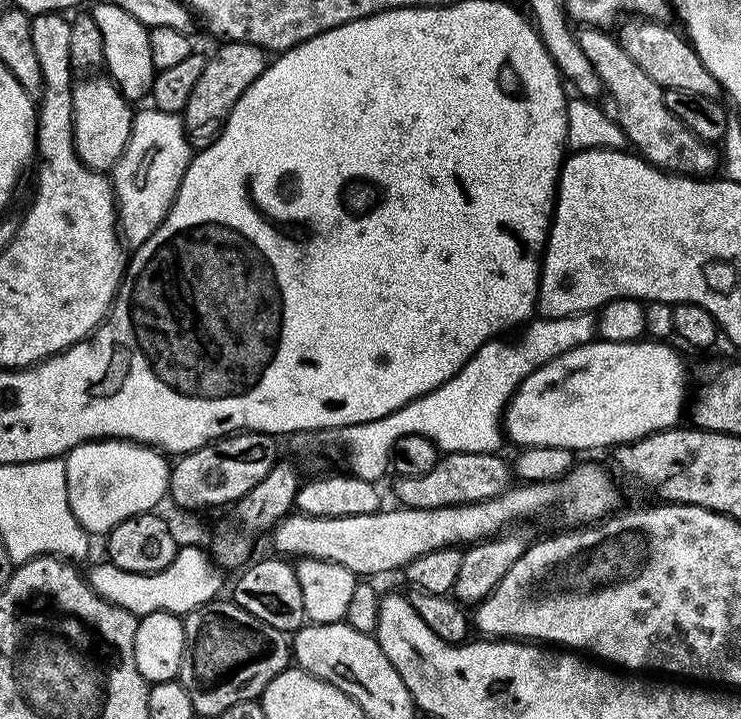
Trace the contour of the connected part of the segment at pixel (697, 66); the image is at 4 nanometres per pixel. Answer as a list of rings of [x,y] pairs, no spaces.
[[[636,18],[633,24],[628,24],[624,29],[621,30],[620,36],[618,35],[619,43],[624,45],[624,49],[626,50],[626,54],[630,54],[630,58],[634,58],[634,62],[638,62],[638,66],[642,66],[642,70],[646,70],[646,74],[650,74],[650,78],[654,78],[654,82],[660,88],[673,88],[674,90],[690,90],[690,94],[706,94],[707,96],[716,96],[718,92],[718,83],[715,77],[712,76],[710,70],[706,68],[702,58],[698,56],[695,50],[692,49],[692,43],[689,42],[687,38],[685,38],[679,31],[675,32],[672,28],[667,28],[666,25],[660,24],[664,22],[657,22],[652,18]]]

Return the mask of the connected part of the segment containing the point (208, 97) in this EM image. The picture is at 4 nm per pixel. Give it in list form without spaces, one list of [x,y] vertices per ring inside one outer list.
[[[234,40],[221,45],[212,57],[209,55],[205,59],[202,78],[198,78],[194,91],[190,94],[190,102],[186,102],[182,113],[184,132],[196,146],[205,143],[204,136],[212,138],[219,133],[224,121],[242,98],[242,94],[246,94],[246,90],[261,76],[270,63],[265,49],[253,44]]]

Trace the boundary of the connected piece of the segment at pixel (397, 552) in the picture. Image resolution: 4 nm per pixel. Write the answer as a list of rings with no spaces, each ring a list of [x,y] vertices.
[[[579,464],[569,468],[563,476],[547,480],[544,484],[521,483],[519,486],[510,486],[501,496],[473,504],[459,504],[434,510],[414,510],[392,506],[389,512],[381,510],[374,514],[358,514],[350,518],[318,518],[317,516],[289,514],[271,529],[270,537],[272,536],[273,546],[280,551],[277,553],[285,557],[329,560],[338,566],[346,566],[346,570],[353,572],[357,578],[376,578],[372,576],[378,575],[379,572],[399,573],[409,562],[422,554],[428,554],[438,548],[467,546],[478,540],[489,539],[517,522],[528,522],[531,516],[540,516],[543,512],[550,511],[555,504],[560,507],[561,514],[569,520],[569,525],[572,526],[588,526],[593,522],[603,520],[605,516],[613,515],[618,508],[616,503],[620,500],[619,494],[616,493],[616,484],[612,481],[613,473],[600,464]]]

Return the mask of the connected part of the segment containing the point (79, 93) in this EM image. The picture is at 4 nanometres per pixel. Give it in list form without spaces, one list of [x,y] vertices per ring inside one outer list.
[[[92,74],[75,85],[72,89],[72,105],[74,106],[74,146],[78,158],[95,172],[107,173],[118,162],[118,158],[126,150],[126,142],[132,133],[133,105],[120,93],[115,81],[104,74]]]

